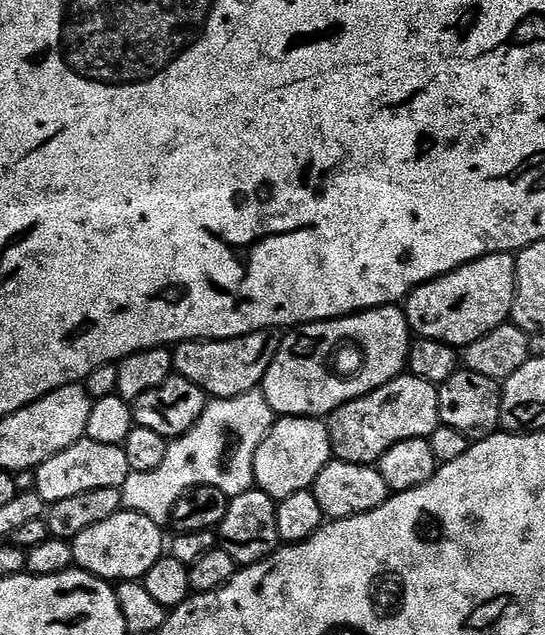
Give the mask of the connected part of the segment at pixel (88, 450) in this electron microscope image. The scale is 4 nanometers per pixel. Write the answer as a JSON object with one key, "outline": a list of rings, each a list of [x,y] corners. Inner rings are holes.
{"outline":[[[87,437],[66,448],[66,452],[50,456],[50,460],[37,466],[35,471],[35,492],[45,504],[67,500],[69,496],[79,496],[82,492],[94,492],[94,488],[123,488],[132,473],[123,446],[98,444]]]}

